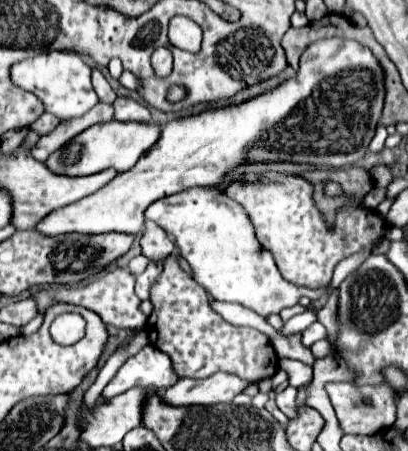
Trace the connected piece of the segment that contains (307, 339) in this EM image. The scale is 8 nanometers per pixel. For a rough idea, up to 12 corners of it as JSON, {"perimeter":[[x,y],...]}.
{"perimeter":[[319,321],[303,331],[303,343],[311,347],[315,341],[326,337]]}

